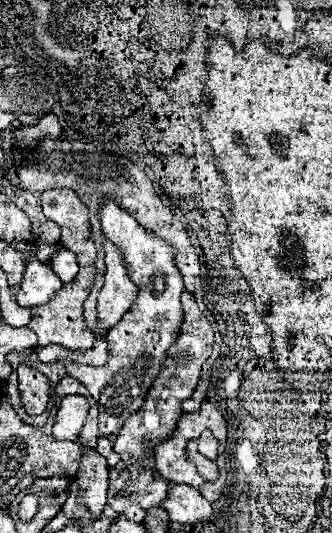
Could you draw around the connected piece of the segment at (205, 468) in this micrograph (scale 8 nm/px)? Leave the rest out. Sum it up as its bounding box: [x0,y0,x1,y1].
[188,442,218,480]

